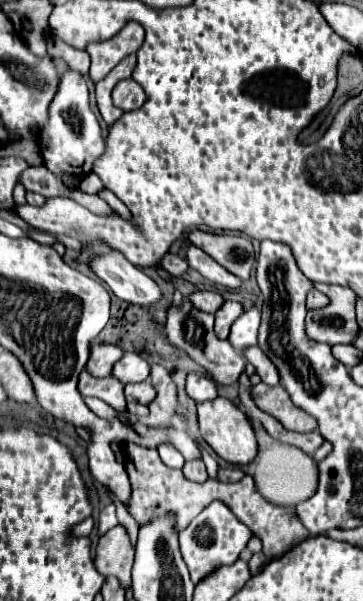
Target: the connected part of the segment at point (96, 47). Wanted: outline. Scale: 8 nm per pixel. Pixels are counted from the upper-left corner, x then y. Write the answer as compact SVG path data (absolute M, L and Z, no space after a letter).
M135 20L127 22L113 38L105 42L89 42L87 52L91 54L91 80L99 82L105 78L127 54L137 52L145 38L145 30Z

